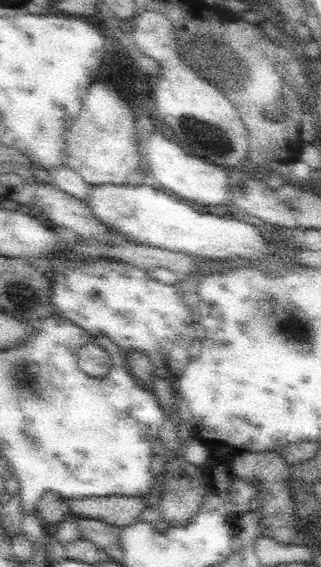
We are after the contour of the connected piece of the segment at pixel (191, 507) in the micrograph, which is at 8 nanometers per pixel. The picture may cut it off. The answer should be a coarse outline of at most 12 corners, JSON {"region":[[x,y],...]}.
{"region":[[186,458],[164,464],[160,504],[168,526],[198,514],[208,478]]}

